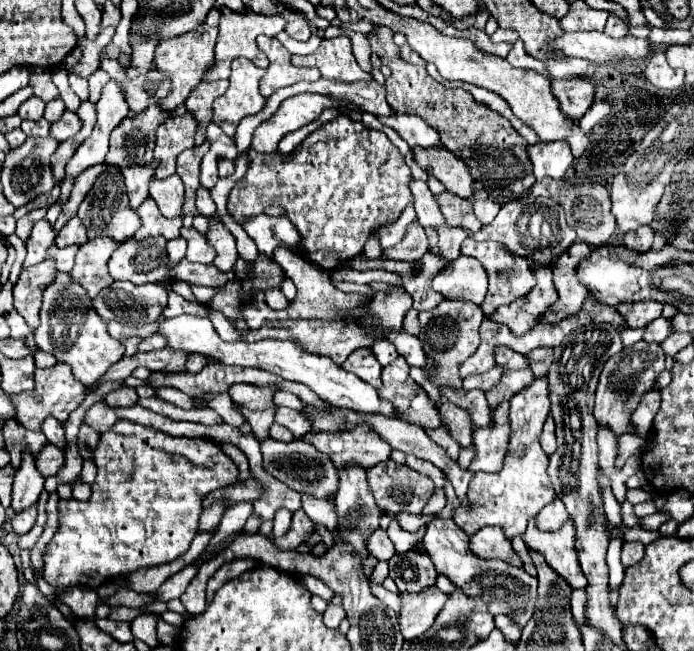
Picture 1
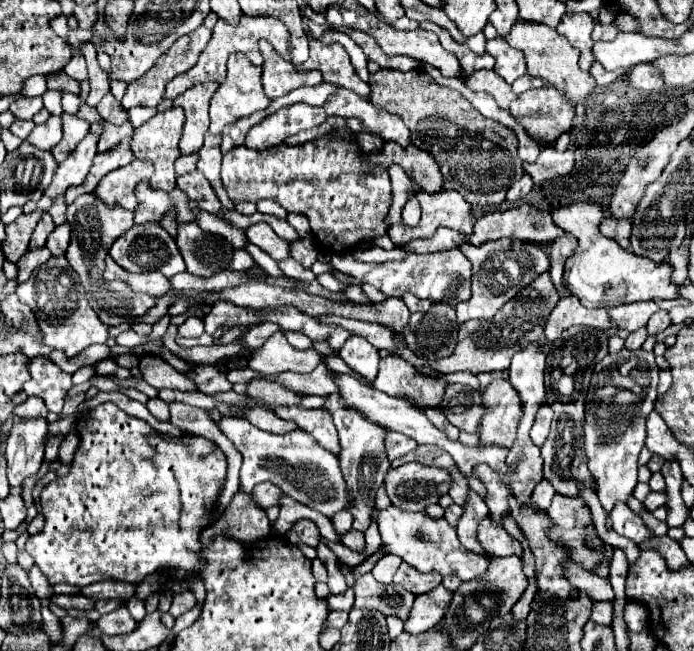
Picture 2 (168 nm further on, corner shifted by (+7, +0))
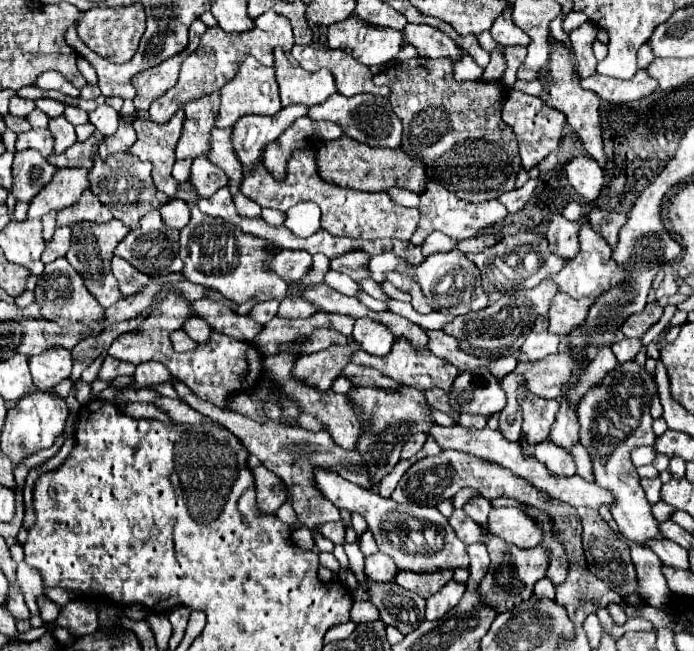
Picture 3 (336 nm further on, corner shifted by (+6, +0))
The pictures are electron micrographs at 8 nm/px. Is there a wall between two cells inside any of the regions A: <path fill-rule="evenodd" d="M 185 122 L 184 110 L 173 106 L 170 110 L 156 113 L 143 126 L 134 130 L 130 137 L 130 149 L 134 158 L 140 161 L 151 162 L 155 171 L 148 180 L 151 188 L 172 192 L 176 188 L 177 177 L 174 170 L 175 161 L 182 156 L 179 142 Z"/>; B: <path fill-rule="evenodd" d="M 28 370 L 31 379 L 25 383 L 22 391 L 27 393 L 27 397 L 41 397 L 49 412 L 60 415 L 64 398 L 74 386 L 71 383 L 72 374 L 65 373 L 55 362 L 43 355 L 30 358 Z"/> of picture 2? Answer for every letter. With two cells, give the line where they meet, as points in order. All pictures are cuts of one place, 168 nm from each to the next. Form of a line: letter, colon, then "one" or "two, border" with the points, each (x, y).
A: one
B: one

